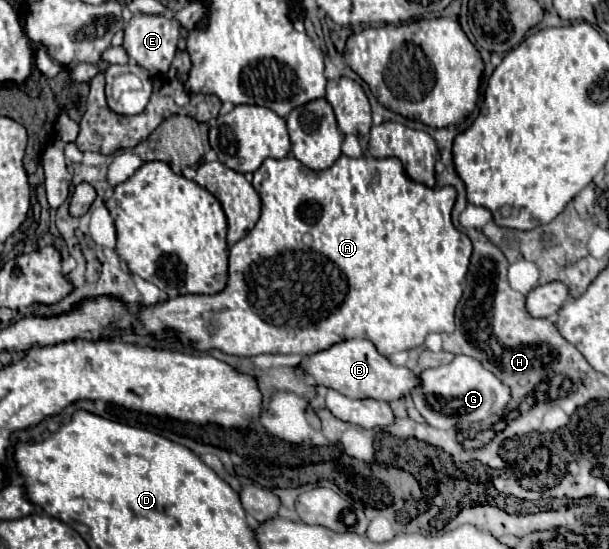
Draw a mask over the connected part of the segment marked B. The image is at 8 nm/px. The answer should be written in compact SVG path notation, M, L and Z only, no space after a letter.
M369 339L343 341L339 345L333 345L331 349L325 349L323 353L311 355L299 367L303 367L317 381L317 385L335 389L351 399L377 399L391 403L411 395L417 387L423 385L417 371L393 365L389 357L381 355Z

